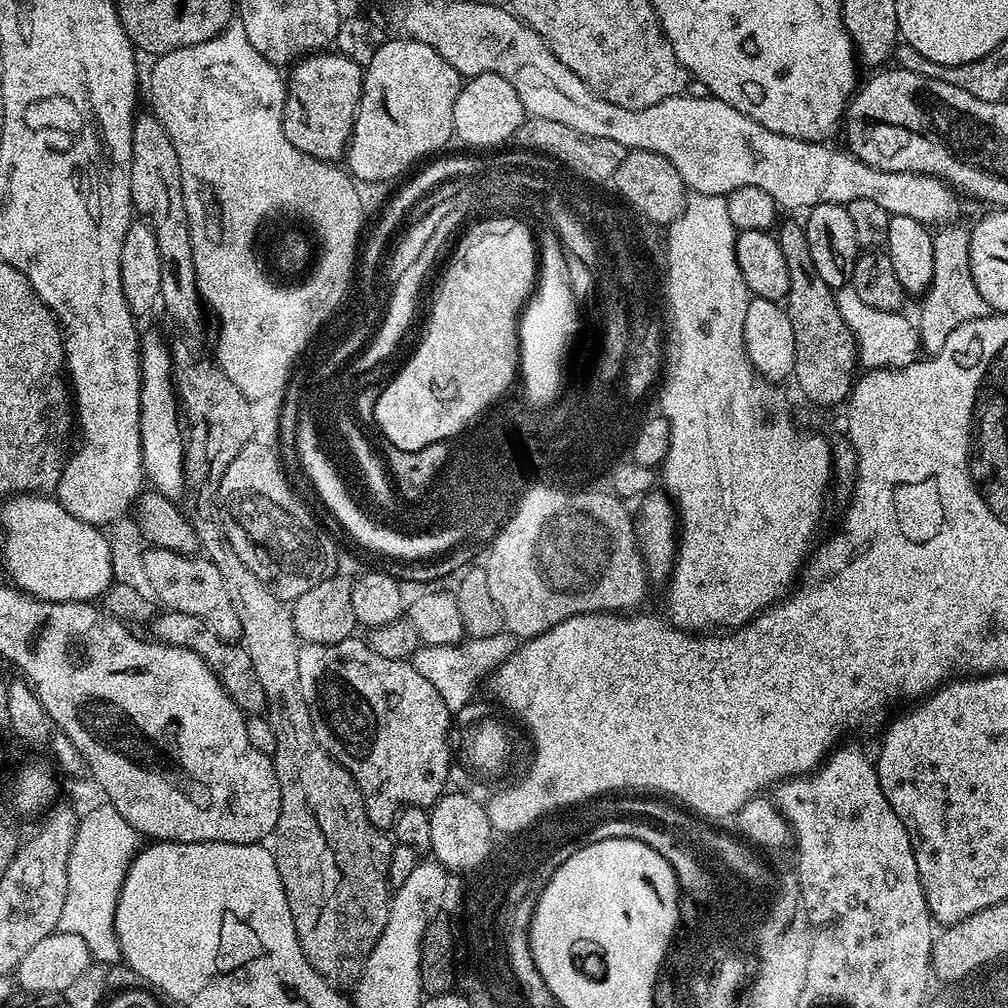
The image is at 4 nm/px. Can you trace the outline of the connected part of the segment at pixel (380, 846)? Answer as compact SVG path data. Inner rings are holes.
M173 343L170 351L172 353L172 379L176 386L176 395L182 413L182 420L186 425L186 439L184 441L184 486L186 489L186 501L188 500L188 508L186 504L186 515L198 534L200 552L204 559L214 562L214 566L218 566L218 574L222 574L222 582L226 582L226 591L230 594L230 606L234 606L234 610L238 613L238 622L242 626L242 634L240 635L242 647L248 652L252 673L256 675L255 685L264 693L264 704L266 705L266 709L268 708L266 718L274 730L276 754L272 757L272 767L276 770L278 786L280 787L280 813L278 814L278 822L276 823L274 833L276 844L273 843L271 845L271 850L272 856L278 866L278 878L282 878L282 886L286 890L286 898L290 902L290 914L294 918L294 930L298 930L298 942L302 946L302 950L306 954L310 966L314 966L314 970L318 970L318 974L323 980L327 980L329 984L340 990L348 990L356 984L362 974L363 967L366 966L366 960L369 958L370 952L374 950L375 943L378 942L383 927L386 926L390 901L388 867L390 866L393 841L381 829L376 828L368 821L368 815L364 809L364 799L354 782L354 778L330 753L322 750L318 738L314 738L314 726L310 722L310 710L306 706L306 698L302 698L302 690L298 686L298 654L300 653L301 645L298 643L298 637L294 630L291 607L285 601L278 599L266 586L266 582L262 582L262 578L258 578L258 574L254 574L254 570L250 570L250 566L246 566L246 562L242 562L242 558L238 558L238 553L235 552L234 546L230 546L230 538L226 538L226 530L220 521L219 499L222 474L226 474L226 466L230 466L230 462L234 462L234 457L238 454L238 450L242 450L242 446L246 446L249 443L248 433L252 430L249 409L247 403L245 403L245 398L242 398L242 390L238 390L238 386L234 386L234 382L230 382L230 378L221 370L220 365L216 363L215 359L208 357L207 360L206 357L199 356L196 352L191 352L184 344L175 345Z

